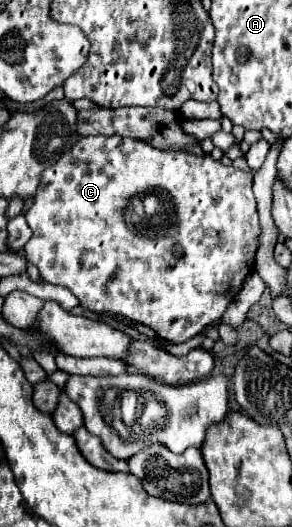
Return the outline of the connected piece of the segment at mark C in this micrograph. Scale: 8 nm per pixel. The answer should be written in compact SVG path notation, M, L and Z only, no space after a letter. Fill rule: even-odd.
M105 135L83 137L83 139L79 139L79 141L75 143L75 147L73 147L71 151L63 153L63 155L61 155L61 159L59 159L57 163L53 163L49 169L45 169L45 171L43 171L43 181L41 181L41 185L39 185L39 191L35 193L35 201L33 201L31 209L25 213L25 219L27 219L29 227L33 229L33 235L31 235L31 239L25 243L25 247L23 247L23 255L27 257L27 261L29 261L29 263L33 263L33 265L39 269L41 277L43 277L47 283L67 287L67 289L69 289L77 299L81 299L81 305L83 305L85 309L89 309L89 311L93 311L93 313L113 313L113 315L121 315L121 317L125 317L125 319L129 319L129 321L139 321L139 323L143 323L143 325L147 325L147 327L151 327L153 331L157 331L157 335L159 335L161 339L169 341L169 343L185 343L187 339L191 339L191 337L199 335L207 325L215 325L215 323L219 323L219 319L221 319L221 315L225 313L227 305L231 303L233 295L235 295L235 293L237 293L237 289L243 285L243 279L245 279L245 277L247 277L247 273L253 269L253 263L255 263L255 251L257 251L257 247L259 247L259 233L261 233L261 229L259 229L257 203L255 203L253 191L251 191L251 185L253 185L253 173L251 173L251 171L247 171L247 173L245 173L245 171L237 171L237 169L233 169L233 167L225 167L221 161L215 161L215 159L211 159L211 157L197 157L197 155L187 153L187 151L177 151L177 153L173 153L173 151L159 151L159 149L153 149L151 145L147 145L147 143L143 143L143 141L129 139L129 137L119 137L119 135L113 135L113 137L105 137ZM147 193L149 193L149 195L151 195L151 193L153 193L153 195L157 195L157 193L159 193L159 195L165 195L165 203L163 203L163 209L161 209L161 213L159 213L159 219L151 219L149 229L143 229L143 227L135 227L135 225L133 225L131 215L129 215L129 219L125 219L125 211L127 211L129 201L131 201L135 195L143 197L143 195L147 195Z

